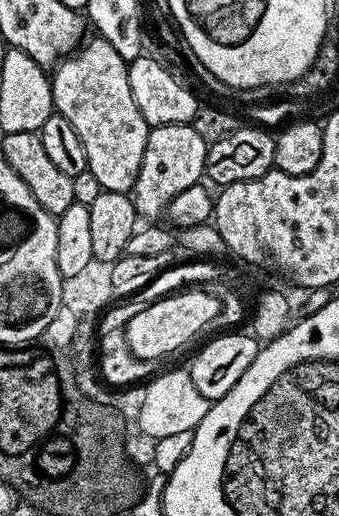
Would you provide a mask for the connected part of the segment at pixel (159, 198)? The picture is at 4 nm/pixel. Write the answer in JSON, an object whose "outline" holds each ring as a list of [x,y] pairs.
{"outline":[[[186,123],[152,127],[146,141],[146,153],[142,153],[142,169],[138,169],[138,181],[130,192],[136,204],[137,216],[152,221],[156,214],[163,212],[182,189],[190,189],[205,178],[204,162],[208,156],[208,143],[198,137],[196,130]]]}

